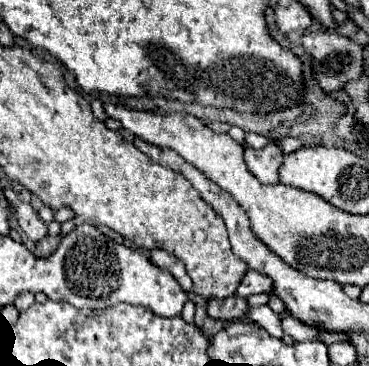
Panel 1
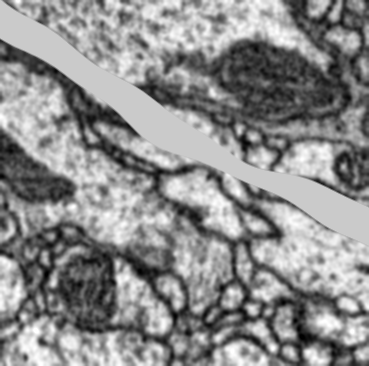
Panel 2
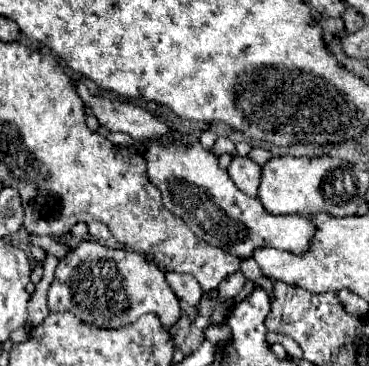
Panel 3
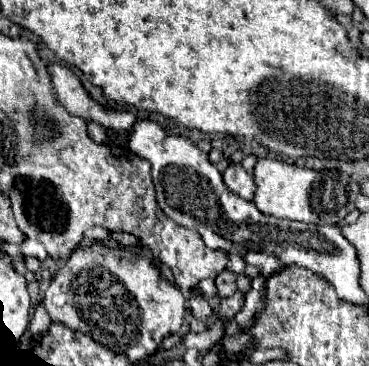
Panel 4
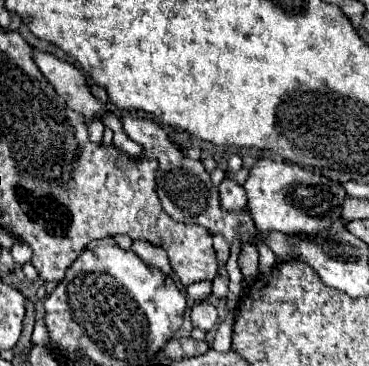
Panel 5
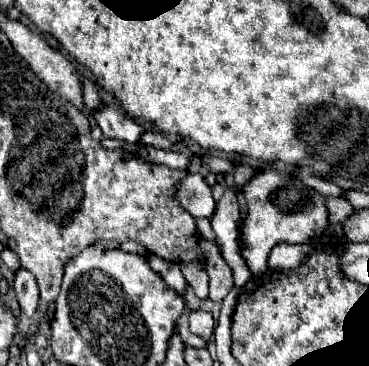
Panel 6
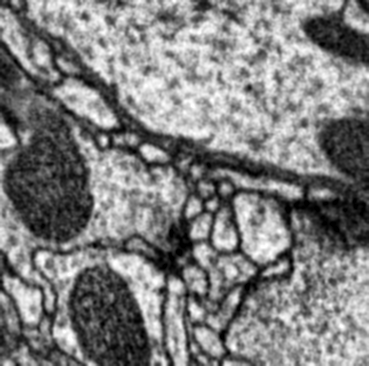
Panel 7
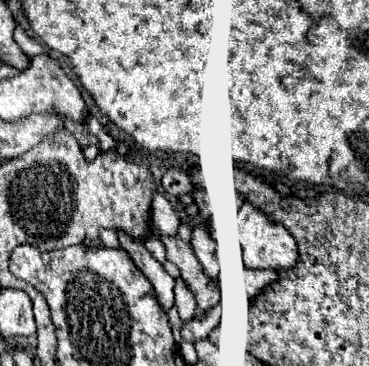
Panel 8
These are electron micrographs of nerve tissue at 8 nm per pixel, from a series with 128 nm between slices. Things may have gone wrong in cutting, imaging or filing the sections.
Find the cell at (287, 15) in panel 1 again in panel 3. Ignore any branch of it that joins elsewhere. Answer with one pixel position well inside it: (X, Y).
(326, 2)

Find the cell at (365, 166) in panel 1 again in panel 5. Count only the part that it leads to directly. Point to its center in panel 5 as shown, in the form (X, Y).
(283, 197)

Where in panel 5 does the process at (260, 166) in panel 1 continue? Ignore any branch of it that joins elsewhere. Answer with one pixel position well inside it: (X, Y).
(234, 197)

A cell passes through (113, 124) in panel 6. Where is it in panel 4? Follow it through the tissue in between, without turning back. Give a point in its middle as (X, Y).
(190, 191)

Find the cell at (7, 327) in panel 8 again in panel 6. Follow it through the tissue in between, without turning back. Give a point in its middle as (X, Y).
(26, 286)

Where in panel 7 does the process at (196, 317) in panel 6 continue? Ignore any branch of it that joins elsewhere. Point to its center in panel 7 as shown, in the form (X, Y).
(211, 344)

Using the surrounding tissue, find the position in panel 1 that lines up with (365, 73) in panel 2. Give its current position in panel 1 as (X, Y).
(360, 80)

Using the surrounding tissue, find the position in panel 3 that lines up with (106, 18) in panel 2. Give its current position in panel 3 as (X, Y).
(103, 23)

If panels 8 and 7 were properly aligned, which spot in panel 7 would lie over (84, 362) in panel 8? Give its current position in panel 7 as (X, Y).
(97, 362)

